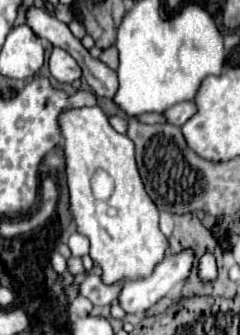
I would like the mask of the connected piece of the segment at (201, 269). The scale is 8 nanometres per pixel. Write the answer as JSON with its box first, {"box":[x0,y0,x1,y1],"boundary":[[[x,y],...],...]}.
{"box":[197,254,217,282],"boundary":[[[203,254],[197,264],[197,274],[201,282],[213,282],[217,278],[217,266],[213,254]]]}

